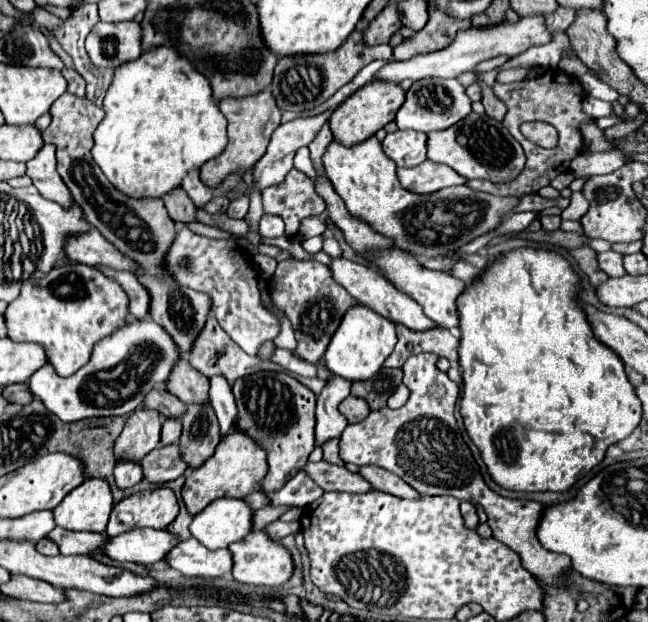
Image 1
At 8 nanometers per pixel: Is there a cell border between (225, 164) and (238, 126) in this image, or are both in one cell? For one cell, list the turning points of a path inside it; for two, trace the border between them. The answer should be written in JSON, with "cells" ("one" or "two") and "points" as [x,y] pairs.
{"cells":"one","points":[[238,146]]}

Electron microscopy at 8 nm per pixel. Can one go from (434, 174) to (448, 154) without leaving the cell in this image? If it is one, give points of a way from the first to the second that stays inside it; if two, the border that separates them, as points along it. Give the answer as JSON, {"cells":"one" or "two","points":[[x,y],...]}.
{"cells":"two","points":[[427,160],[434,161],[434,163],[437,164],[447,165],[448,167],[454,169],[456,173],[462,175],[462,177],[465,177],[467,180]]}

